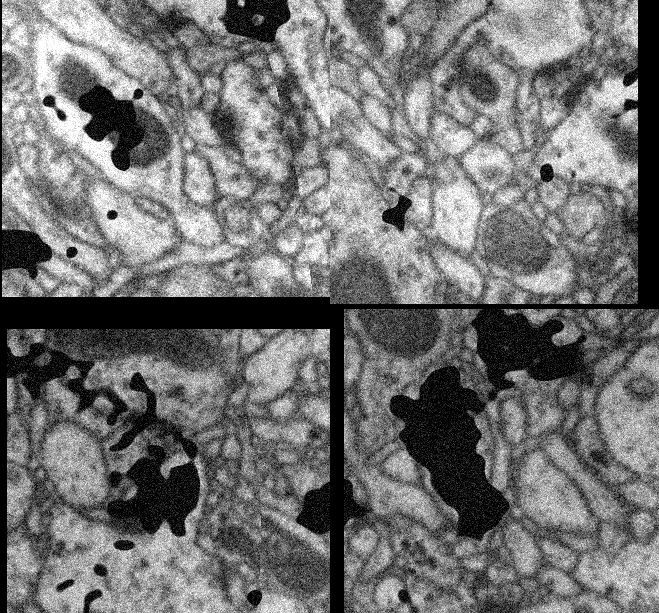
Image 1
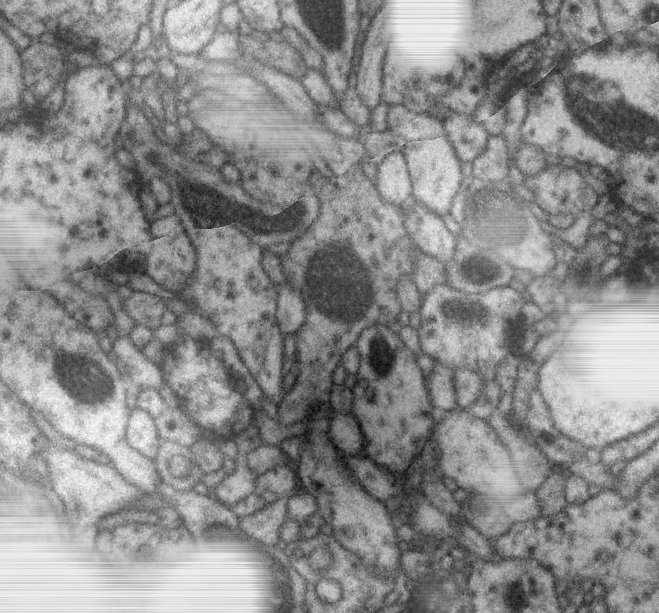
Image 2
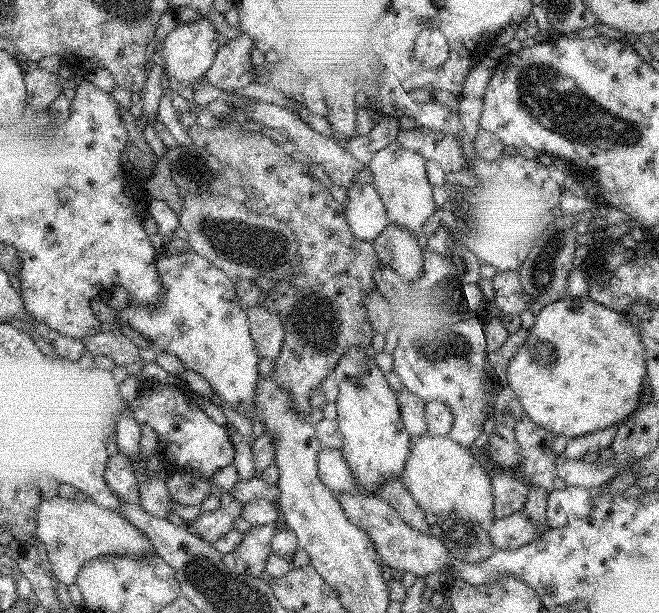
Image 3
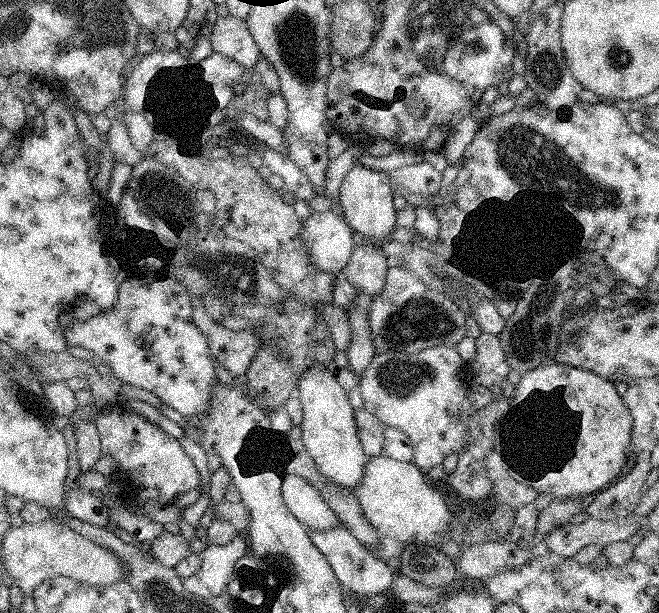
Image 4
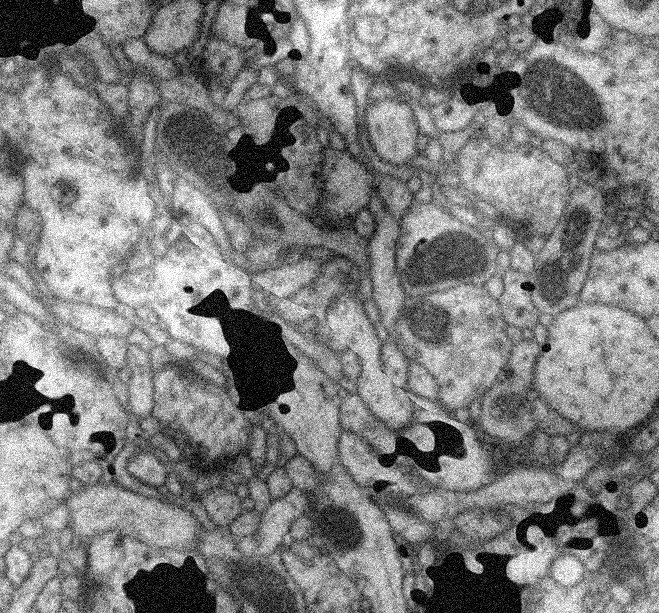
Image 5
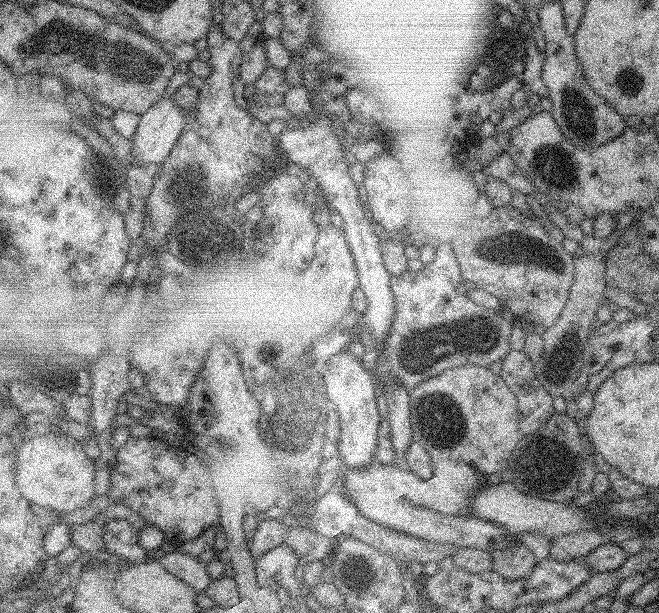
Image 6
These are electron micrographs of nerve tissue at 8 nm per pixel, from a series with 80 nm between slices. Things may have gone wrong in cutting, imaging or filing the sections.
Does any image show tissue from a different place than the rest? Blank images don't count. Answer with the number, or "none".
none

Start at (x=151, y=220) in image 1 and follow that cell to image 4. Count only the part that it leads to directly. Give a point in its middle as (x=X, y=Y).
(x=35, y=551)

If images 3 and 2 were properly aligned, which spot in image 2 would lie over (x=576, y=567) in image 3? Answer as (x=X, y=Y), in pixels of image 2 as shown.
(x=594, y=541)

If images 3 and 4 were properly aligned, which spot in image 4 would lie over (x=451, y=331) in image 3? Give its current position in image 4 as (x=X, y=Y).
(x=416, y=357)

